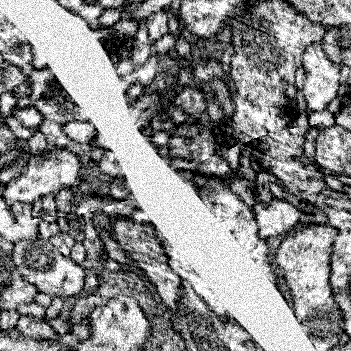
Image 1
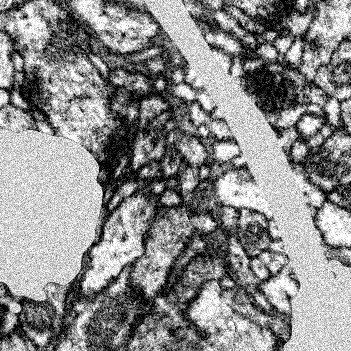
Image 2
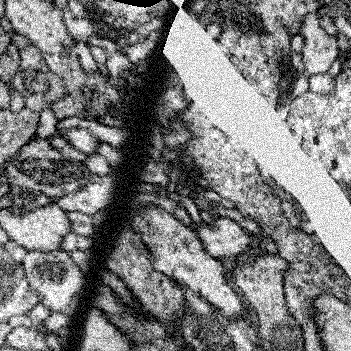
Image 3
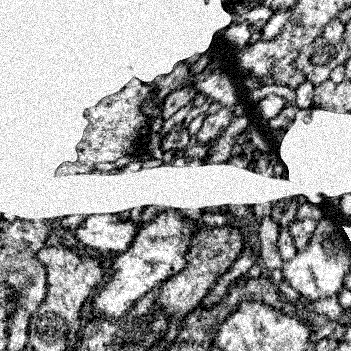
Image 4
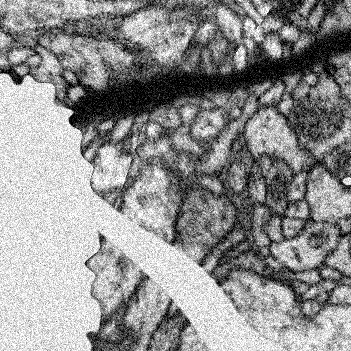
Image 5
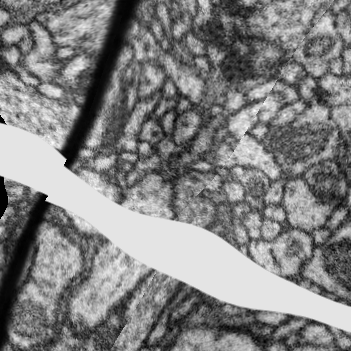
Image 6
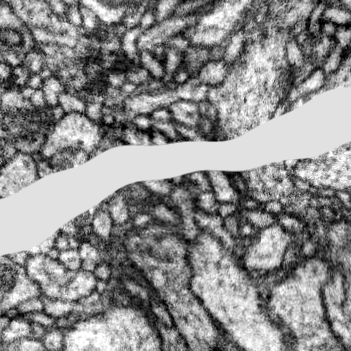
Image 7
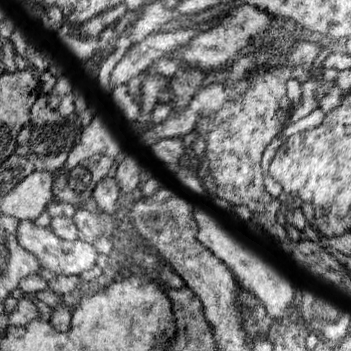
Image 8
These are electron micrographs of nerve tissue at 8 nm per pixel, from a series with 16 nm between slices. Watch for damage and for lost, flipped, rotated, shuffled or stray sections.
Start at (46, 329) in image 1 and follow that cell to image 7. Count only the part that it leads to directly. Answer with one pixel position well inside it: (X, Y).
(19, 328)

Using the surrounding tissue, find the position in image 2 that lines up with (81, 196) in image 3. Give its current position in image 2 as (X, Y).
(307, 189)

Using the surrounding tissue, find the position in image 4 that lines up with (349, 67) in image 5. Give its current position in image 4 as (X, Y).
(337, 103)

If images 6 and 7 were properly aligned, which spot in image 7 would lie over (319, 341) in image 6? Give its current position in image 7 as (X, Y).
(16, 336)

